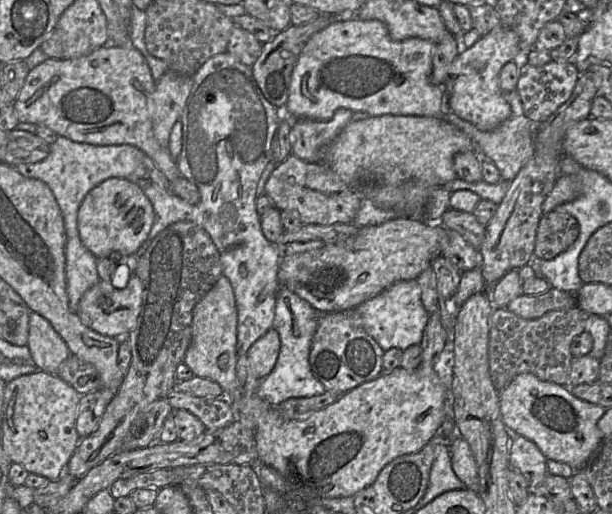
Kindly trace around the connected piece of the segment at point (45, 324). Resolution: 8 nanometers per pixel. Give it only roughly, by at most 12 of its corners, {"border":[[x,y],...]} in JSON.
{"border":[[30,311],[32,362],[56,374],[71,352],[51,323]]}

